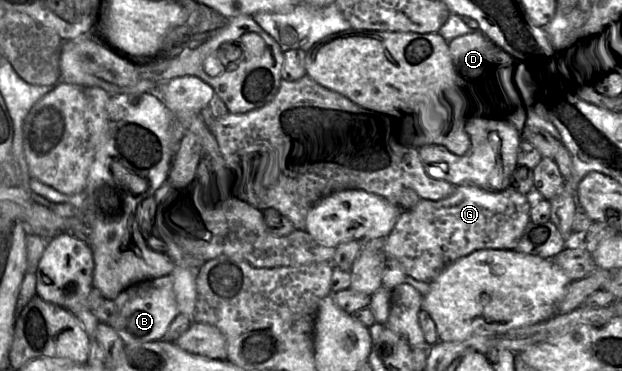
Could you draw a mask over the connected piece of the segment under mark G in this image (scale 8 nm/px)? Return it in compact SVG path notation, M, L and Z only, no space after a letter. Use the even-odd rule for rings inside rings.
M461 184L455 186L453 193L447 198L421 199L412 209L402 211L393 230L385 238L383 251L403 265L407 276L431 283L448 265L476 250L515 249L530 221L529 210L530 202L527 197L511 186L500 191L488 191L473 184Z

